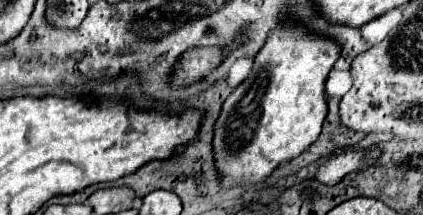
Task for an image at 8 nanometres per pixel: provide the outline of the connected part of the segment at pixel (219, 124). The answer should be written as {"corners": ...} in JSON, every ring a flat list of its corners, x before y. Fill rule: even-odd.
{"corners":[[277,26,271,30,265,46,255,56,253,70,231,96,223,102,219,118,213,126,213,160,223,188,253,186,265,182,279,164,285,164,303,154,319,136,321,124,327,114,325,80,329,70,339,58,339,46,331,40,317,38,301,28]]}

